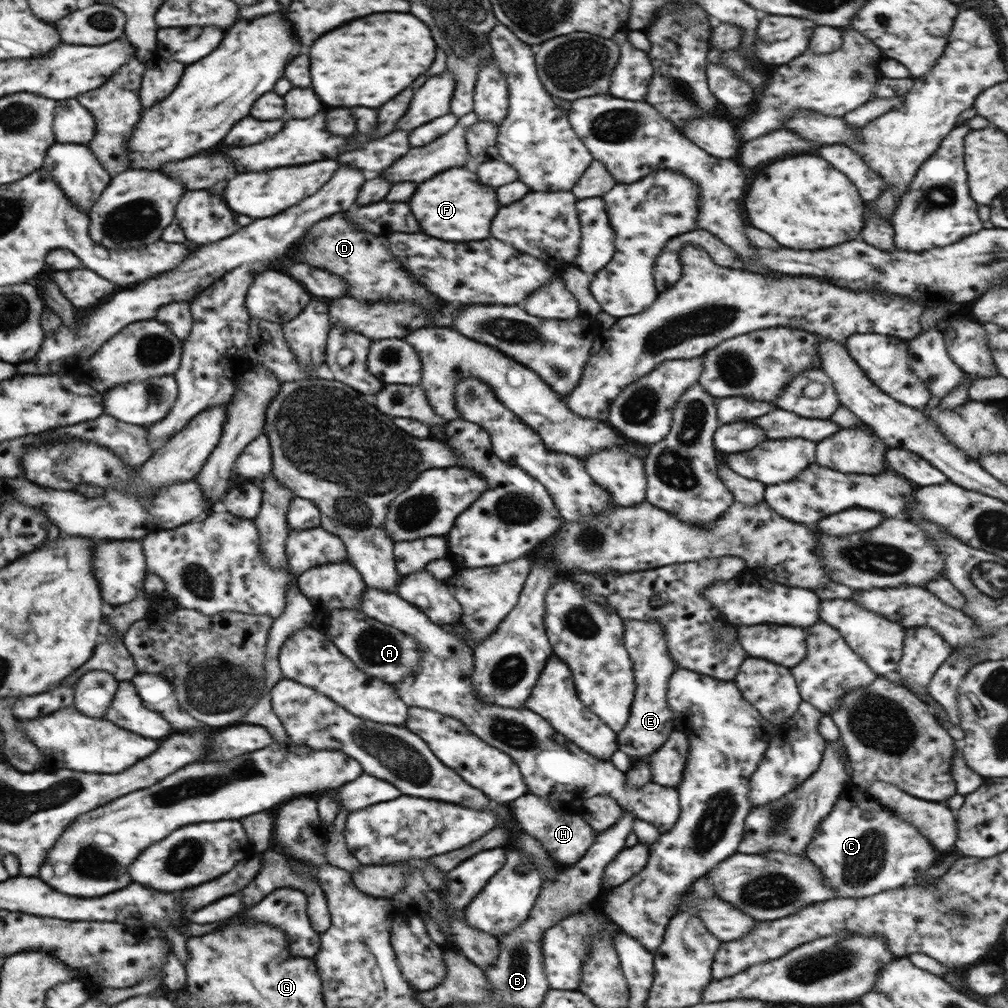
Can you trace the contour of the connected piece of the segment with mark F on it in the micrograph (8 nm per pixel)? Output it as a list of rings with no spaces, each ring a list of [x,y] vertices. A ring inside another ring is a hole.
[[[450,168],[448,172],[440,172],[424,184],[418,184],[418,190],[410,198],[410,208],[420,222],[422,232],[428,236],[446,242],[470,242],[490,236],[490,224],[500,204],[496,200],[496,190],[480,184],[474,172],[468,172],[466,168]]]

